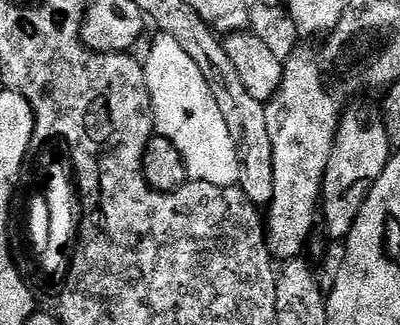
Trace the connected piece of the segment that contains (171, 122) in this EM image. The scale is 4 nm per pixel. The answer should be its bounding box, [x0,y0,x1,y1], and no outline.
[143,34,240,188]

